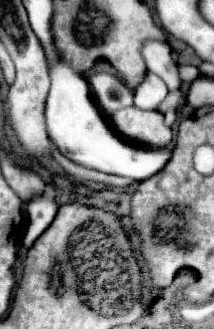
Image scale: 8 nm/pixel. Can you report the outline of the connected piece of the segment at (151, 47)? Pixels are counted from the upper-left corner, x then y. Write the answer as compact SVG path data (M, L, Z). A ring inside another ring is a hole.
M146 42L144 48L142 48L142 56L146 60L146 66L150 72L158 74L170 92L178 90L182 86L182 80L180 80L180 74L178 74L178 66L176 62L172 60L172 50L166 42Z

